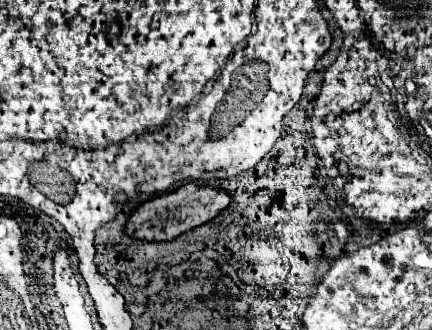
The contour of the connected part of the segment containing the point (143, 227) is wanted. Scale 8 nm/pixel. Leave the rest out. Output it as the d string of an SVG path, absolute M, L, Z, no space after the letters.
M188 182L188 184L176 188L170 194L156 196L152 200L146 200L140 206L136 206L134 212L128 216L124 232L134 240L148 240L148 242L174 240L180 234L184 234L184 232L188 232L196 226L202 226L202 224L210 222L212 218L216 218L224 208L228 208L230 202L232 202L232 196L224 190Z

